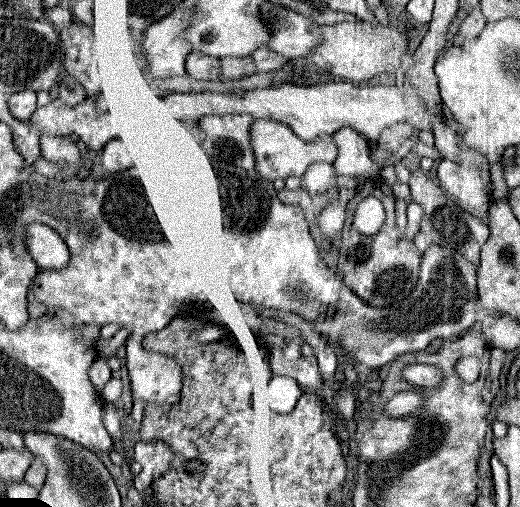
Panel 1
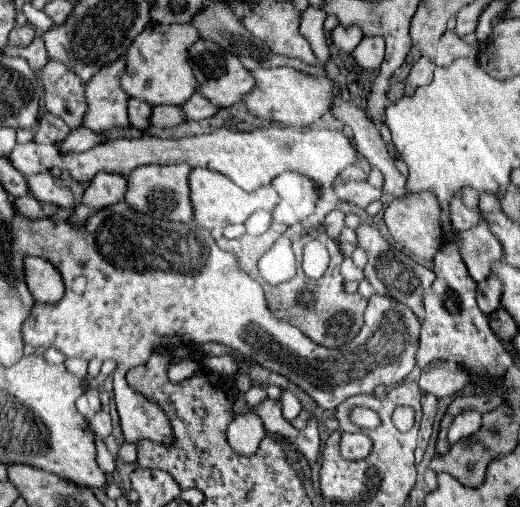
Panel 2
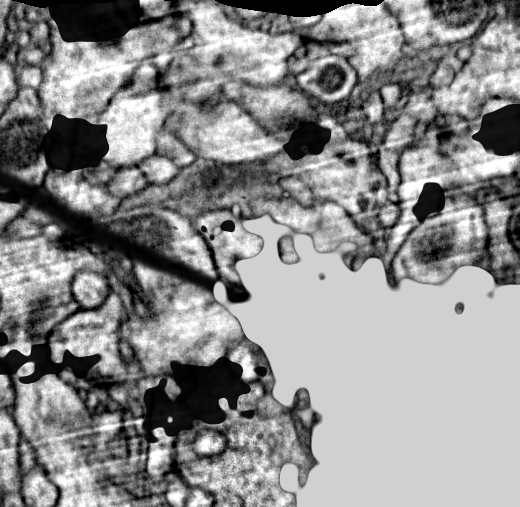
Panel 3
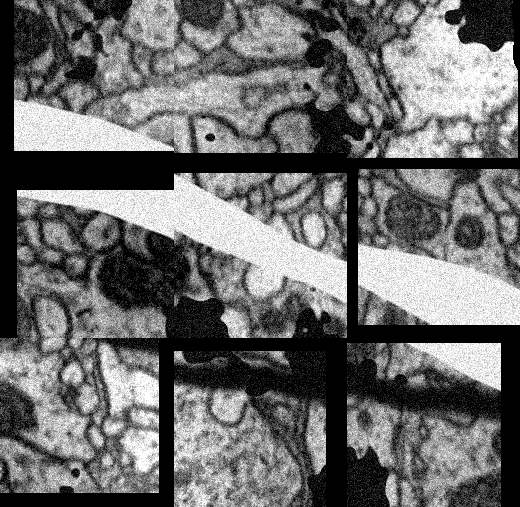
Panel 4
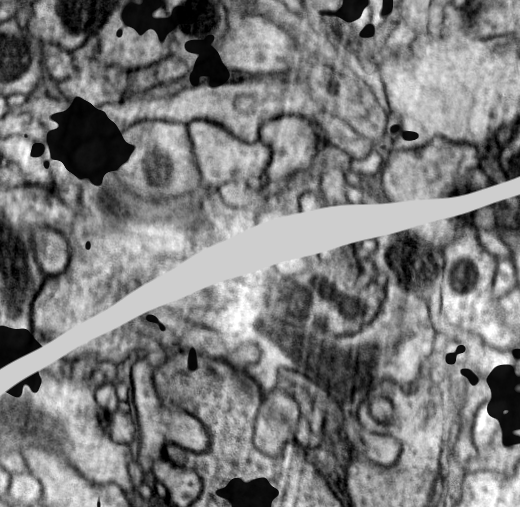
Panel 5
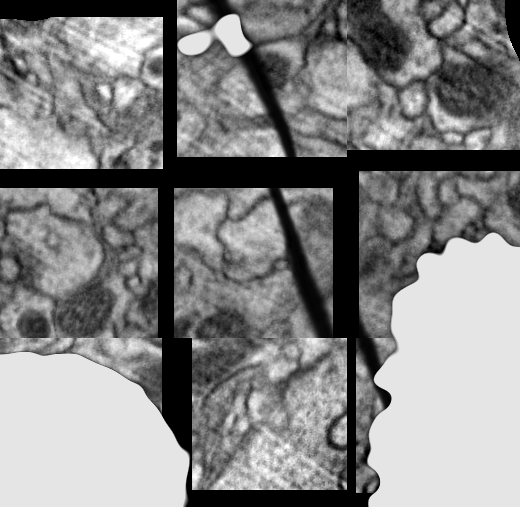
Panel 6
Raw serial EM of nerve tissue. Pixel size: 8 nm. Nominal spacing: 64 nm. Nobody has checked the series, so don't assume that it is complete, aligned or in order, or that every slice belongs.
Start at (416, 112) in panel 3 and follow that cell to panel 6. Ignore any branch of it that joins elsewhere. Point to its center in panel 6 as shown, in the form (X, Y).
(66, 90)

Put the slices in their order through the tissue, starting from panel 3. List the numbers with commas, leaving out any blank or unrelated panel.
3, 6, 5, 4, 2, 1

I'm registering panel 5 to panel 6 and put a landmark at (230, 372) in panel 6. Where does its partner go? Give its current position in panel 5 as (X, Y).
(314, 378)

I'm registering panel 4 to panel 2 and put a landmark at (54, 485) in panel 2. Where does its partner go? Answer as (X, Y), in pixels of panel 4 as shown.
(41, 462)

